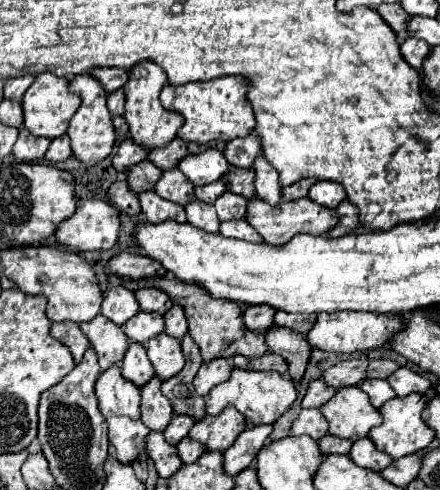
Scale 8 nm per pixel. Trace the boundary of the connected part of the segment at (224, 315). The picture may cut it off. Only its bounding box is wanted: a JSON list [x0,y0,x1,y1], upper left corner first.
[151,278,287,374]

